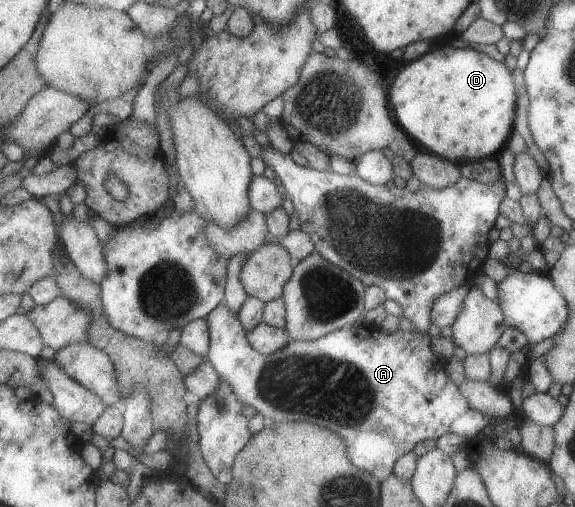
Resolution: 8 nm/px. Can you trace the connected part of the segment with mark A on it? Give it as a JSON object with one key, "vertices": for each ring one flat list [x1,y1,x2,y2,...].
{"vertices":[[222,303,211,314,206,317,209,323,210,338,211,338,211,350,208,354,208,359,213,363,213,366,217,368,220,377,223,380,229,380,229,384,233,384,233,390,237,392,237,396,245,406,251,406,255,412,259,413,262,417,267,416,273,423,285,423,288,421,295,421,304,423,317,424,317,426,323,426,323,428,329,428,333,432,337,432,347,444,347,458,351,460,351,464,355,468,360,468,362,471,368,472,375,480,380,483,385,478,389,478,392,475,393,465,395,460,399,456,411,452,417,442,421,440,435,440,439,436,444,434,457,434,461,438,472,439,478,432,485,428,489,424,489,417,484,414,480,414,477,410,469,408,469,404,464,400,463,396,459,392,459,388,455,385,445,372,444,366,447,363,446,360,433,352,431,344,429,344,430,336,425,334,409,334,409,332,403,332,401,329,395,332,381,332,375,324,357,324,357,326,347,326,340,328,339,330,324,334,319,338,311,341,301,340,289,340,288,344,279,348,277,352,269,354,269,356,263,356,257,352,256,349,248,343,247,333,243,326,241,326,240,318,237,316,237,312,233,313,227,308,225,303]]}

